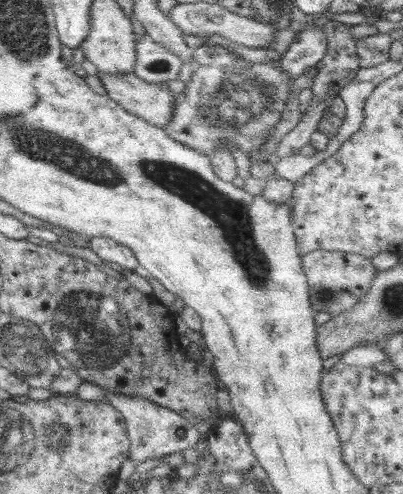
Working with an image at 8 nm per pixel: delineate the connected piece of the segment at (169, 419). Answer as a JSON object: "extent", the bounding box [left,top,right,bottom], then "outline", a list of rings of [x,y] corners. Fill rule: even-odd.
{"extent":[103,389,203,463],"outline":[[[103,389],[103,393],[106,400],[126,417],[130,435],[130,458],[137,463],[194,448],[201,435],[203,436],[203,433],[199,433],[199,430],[195,428],[195,422],[145,397],[118,395],[107,389]]]}

